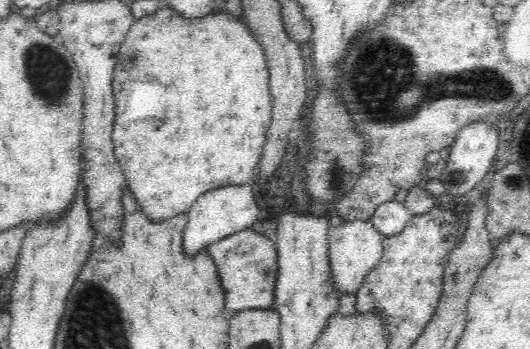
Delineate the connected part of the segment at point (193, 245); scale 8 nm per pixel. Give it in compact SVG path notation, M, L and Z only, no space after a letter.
M245 183L227 185L203 193L195 199L186 215L188 221L184 229L183 247L187 247L187 253L191 256L203 247L208 247L211 243L225 239L235 232L255 228L258 225L259 207L255 203L251 183Z

